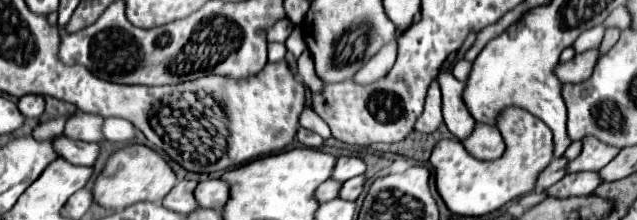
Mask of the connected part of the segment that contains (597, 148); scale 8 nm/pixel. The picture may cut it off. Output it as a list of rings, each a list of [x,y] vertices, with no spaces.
[[[585,136],[581,142],[583,142],[583,150],[575,160],[571,160],[567,164],[567,174],[569,172],[585,172],[585,170],[599,172],[603,166],[607,166],[621,152],[621,148],[599,142],[593,136]]]

